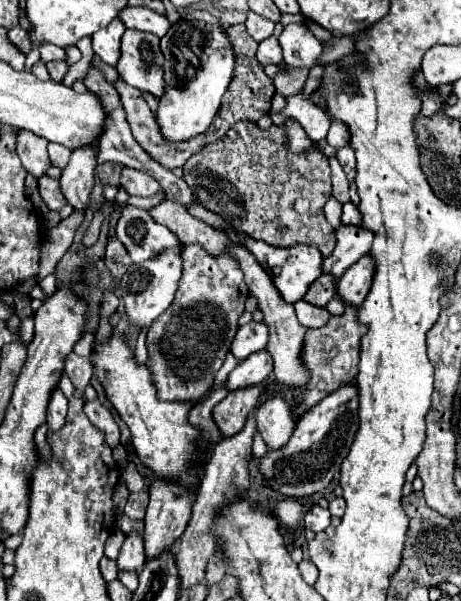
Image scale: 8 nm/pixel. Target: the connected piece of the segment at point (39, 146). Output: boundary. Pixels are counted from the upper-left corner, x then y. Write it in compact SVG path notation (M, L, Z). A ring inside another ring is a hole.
M24 129L18 131L16 153L22 161L22 167L34 177L46 175L46 171L52 167L46 147L48 147L48 141L44 137L38 137L34 133L26 133Z

